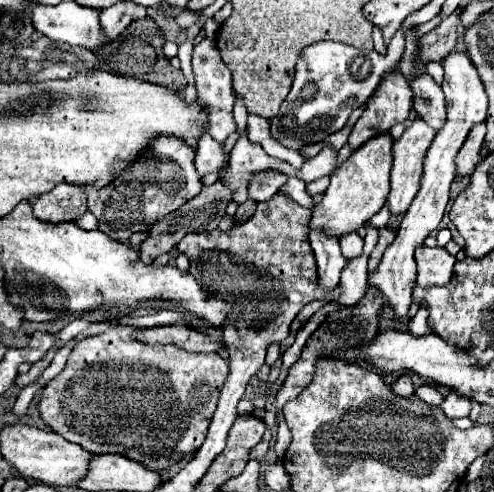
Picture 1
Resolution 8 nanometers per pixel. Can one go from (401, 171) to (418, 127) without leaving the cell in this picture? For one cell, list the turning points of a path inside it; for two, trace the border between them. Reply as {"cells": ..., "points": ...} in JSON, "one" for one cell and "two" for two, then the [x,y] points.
{"cells":"one","points":[[400,147]]}

